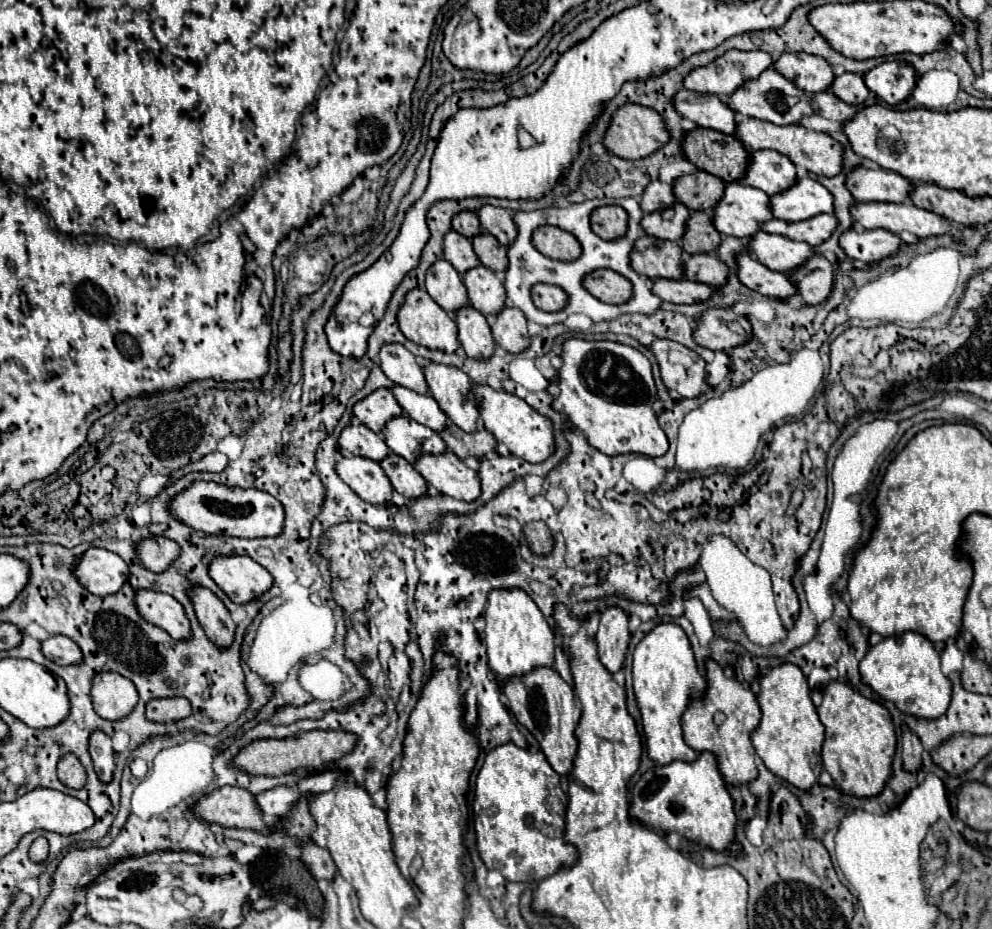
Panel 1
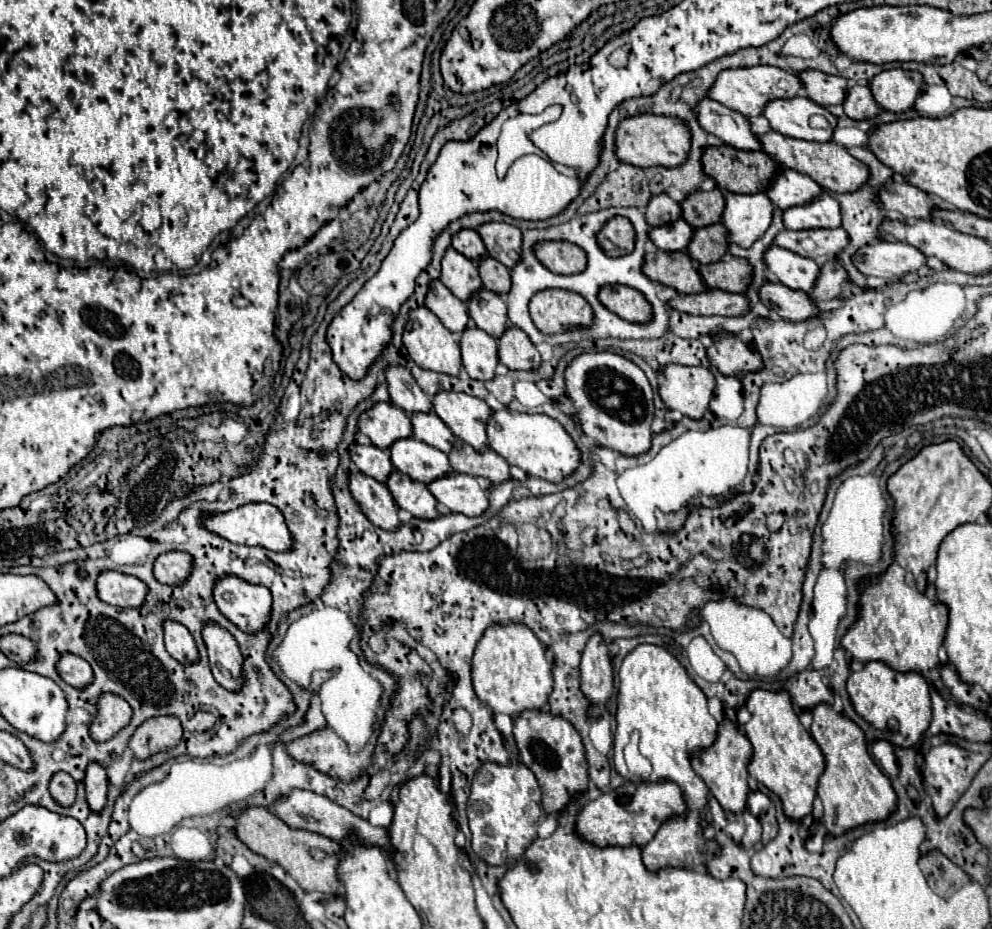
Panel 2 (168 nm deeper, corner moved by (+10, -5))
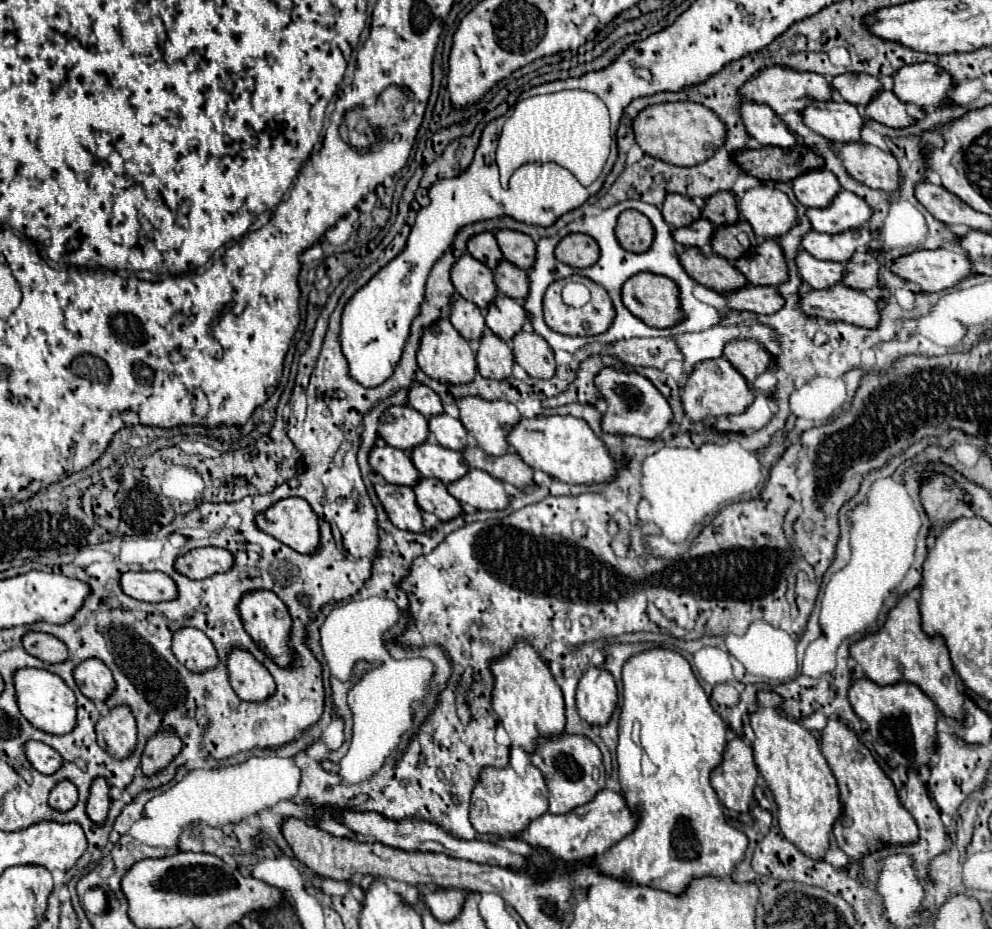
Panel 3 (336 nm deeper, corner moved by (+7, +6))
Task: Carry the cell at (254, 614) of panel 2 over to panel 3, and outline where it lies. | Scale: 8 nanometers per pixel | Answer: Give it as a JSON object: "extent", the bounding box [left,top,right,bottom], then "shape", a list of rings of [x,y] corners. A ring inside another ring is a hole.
{"extent":[239,591,295,669],"shape":[[[253,591],[253,593],[247,593],[241,603],[239,603],[239,615],[245,623],[245,631],[249,633],[249,637],[255,641],[255,645],[267,655],[271,657],[277,665],[281,665],[283,669],[289,669],[293,659],[295,659],[295,653],[289,645],[289,629],[291,629],[291,617],[289,617],[289,611],[287,611],[287,605],[273,593],[273,591]],[[277,613],[281,613],[283,617],[275,617]]]}

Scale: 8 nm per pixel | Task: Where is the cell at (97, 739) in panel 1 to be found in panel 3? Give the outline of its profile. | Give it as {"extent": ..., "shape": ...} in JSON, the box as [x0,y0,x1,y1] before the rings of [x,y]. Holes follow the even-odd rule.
{"extent":[87,779,109,825],"shape":[[[95,779],[91,785],[91,795],[87,801],[87,815],[93,823],[103,825],[107,819],[107,811],[109,811],[109,785],[105,779]]]}

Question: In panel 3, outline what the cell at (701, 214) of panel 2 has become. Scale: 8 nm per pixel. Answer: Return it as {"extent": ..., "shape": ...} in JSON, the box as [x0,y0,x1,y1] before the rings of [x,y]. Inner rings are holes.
{"extent":[703,191,739,227],"shape":[[[719,191],[717,195],[709,197],[703,209],[703,217],[717,227],[735,225],[739,221],[739,209],[737,209],[735,195],[729,191]]]}

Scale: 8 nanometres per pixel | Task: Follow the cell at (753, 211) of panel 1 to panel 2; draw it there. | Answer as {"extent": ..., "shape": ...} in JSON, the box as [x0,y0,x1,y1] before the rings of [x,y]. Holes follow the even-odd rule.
{"extent":[722,192,774,248],"shape":[[[726,192],[726,208],[722,224],[728,230],[728,240],[742,248],[750,248],[772,222],[774,206],[764,192],[734,194]]]}

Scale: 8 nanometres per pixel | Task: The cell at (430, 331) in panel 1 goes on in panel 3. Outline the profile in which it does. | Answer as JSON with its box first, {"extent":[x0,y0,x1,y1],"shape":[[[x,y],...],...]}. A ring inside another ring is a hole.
{"extent":[417,319,477,385],"shape":[[[441,319],[437,321],[437,325],[433,329],[425,329],[423,337],[421,337],[421,347],[417,351],[417,365],[421,367],[421,371],[425,375],[429,375],[435,381],[441,383],[449,383],[449,385],[463,385],[475,379],[477,375],[477,361],[475,361],[475,353],[469,347],[469,341],[463,339],[453,325],[449,323],[449,319]]]}

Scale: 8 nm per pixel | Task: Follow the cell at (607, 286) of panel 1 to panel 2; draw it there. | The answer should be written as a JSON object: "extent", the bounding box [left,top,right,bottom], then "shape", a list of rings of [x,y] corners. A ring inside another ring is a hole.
{"extent":[598,284,652,322],"shape":[[[608,284],[598,290],[598,300],[614,314],[628,322],[648,322],[652,316],[650,304],[644,296],[622,284]]]}

